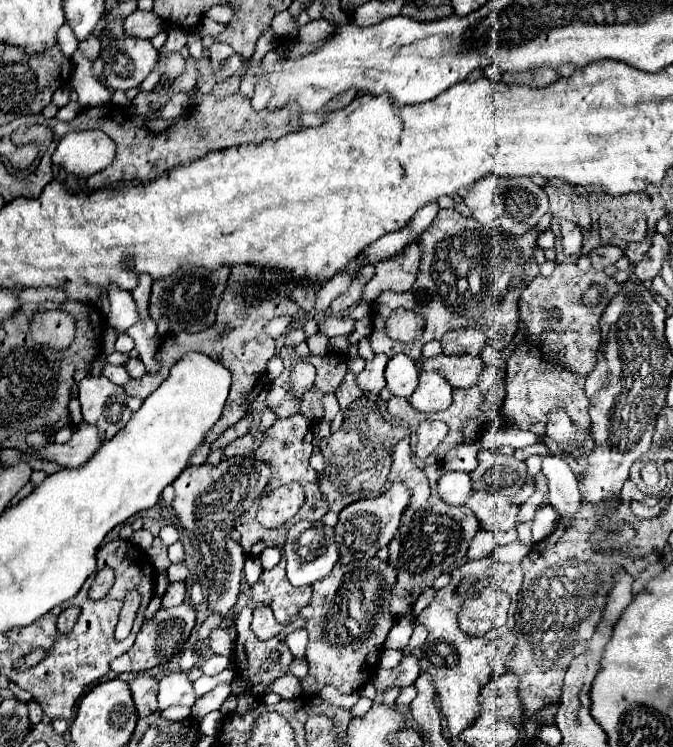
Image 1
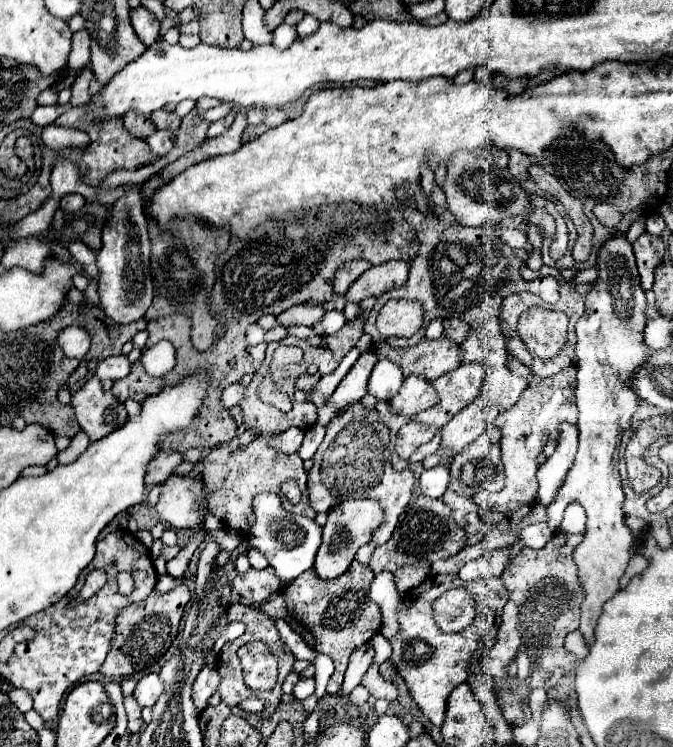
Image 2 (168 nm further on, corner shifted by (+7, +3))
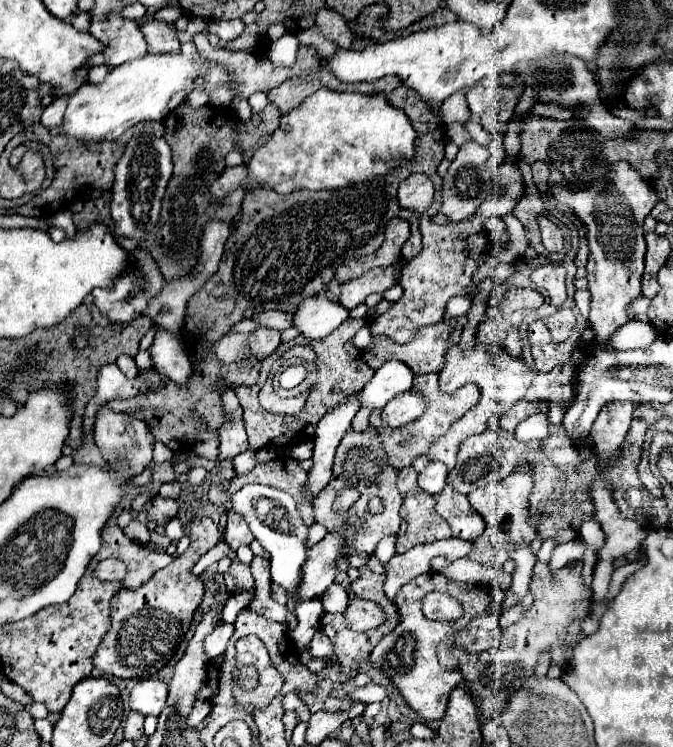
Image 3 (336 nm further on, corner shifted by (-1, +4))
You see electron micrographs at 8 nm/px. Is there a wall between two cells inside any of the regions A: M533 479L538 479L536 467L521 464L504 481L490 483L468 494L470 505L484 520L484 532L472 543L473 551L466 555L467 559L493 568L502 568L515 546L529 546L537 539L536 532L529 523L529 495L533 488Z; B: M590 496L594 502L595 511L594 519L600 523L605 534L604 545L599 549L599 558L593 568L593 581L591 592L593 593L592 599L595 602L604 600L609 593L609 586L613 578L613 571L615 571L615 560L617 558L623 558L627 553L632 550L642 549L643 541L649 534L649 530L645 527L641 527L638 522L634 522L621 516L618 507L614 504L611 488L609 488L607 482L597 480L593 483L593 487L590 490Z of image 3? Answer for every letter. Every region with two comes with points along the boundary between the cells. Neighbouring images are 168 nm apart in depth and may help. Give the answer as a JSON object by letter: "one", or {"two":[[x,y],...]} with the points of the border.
{"A":"one","B":"one"}

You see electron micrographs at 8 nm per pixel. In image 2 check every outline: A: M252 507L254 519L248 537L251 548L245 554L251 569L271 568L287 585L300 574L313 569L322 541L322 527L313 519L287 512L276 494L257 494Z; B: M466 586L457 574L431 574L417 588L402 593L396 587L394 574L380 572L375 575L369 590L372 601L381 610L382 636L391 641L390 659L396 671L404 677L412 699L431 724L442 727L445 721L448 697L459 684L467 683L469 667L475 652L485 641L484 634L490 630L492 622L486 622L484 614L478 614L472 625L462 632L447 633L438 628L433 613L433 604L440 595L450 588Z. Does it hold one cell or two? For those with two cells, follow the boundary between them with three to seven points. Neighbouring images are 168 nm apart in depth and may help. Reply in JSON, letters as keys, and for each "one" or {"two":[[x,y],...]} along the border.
{"A":{"two":[[251,547],[255,547],[266,558],[269,567]]},"B":{"two":[[403,593],[396,613],[398,633],[391,641]]}}

